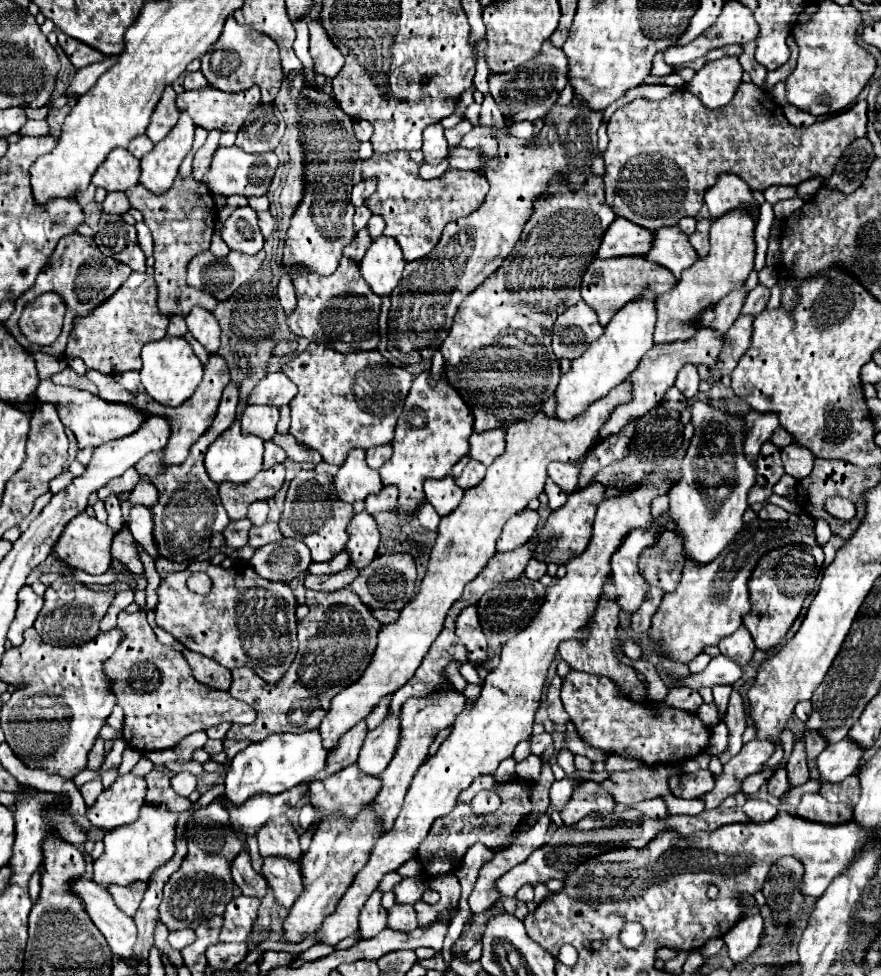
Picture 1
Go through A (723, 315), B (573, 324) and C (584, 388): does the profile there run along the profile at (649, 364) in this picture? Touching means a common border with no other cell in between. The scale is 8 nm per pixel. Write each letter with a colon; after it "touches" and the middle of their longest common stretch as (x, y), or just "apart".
A: touches (715, 330)
B: apart
C: touches (640, 359)

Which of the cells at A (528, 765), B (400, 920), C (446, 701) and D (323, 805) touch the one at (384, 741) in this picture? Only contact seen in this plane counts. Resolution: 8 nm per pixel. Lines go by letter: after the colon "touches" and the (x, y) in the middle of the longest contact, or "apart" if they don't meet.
A: apart
B: apart
C: touches (395, 747)
D: touches (364, 773)

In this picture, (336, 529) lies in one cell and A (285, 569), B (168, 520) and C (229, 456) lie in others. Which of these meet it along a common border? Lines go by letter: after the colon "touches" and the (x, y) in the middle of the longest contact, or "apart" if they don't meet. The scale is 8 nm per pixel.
A: touches (303, 543)
B: apart
C: apart

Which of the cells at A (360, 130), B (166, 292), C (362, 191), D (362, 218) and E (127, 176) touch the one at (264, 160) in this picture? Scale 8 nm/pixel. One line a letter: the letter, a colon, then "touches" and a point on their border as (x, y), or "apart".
A: apart
B: touches (207, 187)
C: apart
D: apart
E: apart

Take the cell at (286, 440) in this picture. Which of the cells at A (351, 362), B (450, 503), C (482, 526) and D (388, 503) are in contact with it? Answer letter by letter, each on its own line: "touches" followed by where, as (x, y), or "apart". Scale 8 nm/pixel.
A: touches (306, 446)
B: apart
C: apart
D: apart

